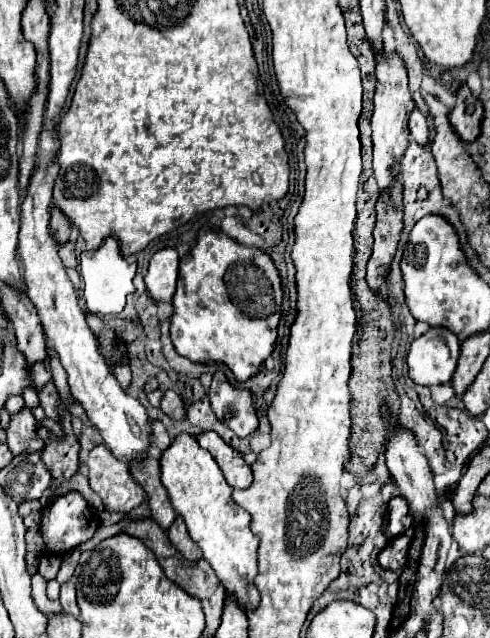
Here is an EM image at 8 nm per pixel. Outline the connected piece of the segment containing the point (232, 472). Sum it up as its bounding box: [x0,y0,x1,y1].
[197,432,251,488]

